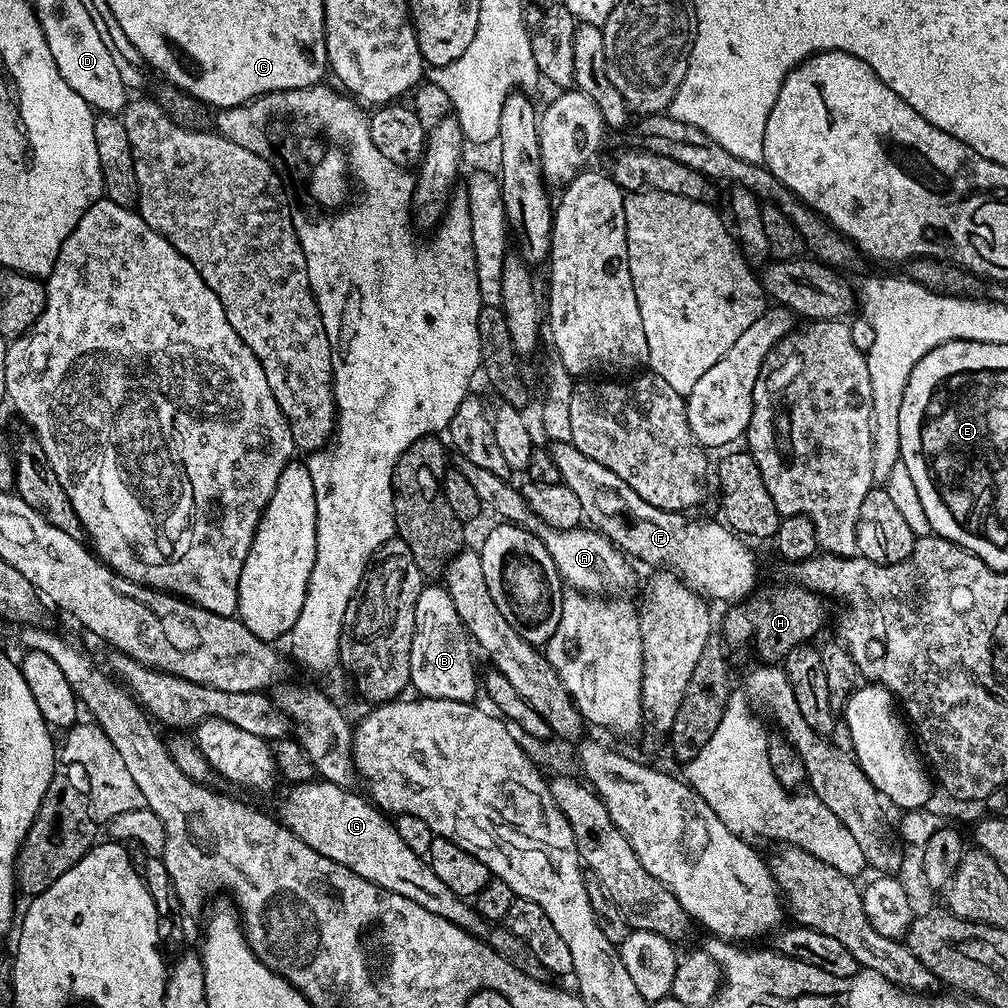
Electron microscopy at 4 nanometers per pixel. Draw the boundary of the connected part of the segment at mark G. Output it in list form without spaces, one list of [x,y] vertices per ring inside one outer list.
[[[319,778],[306,784],[291,785],[287,790],[289,792],[280,800],[278,819],[294,835],[302,838],[310,850],[318,850],[318,854],[354,870],[354,874],[394,894],[402,894],[402,898],[410,898],[410,902],[418,902],[422,910],[430,910],[430,914],[438,914],[438,918],[446,918],[474,936],[486,937],[490,947],[508,956],[527,976],[538,978],[543,975],[536,956],[525,949],[522,941],[503,926],[490,927],[489,921],[483,920],[471,903],[464,904],[463,898],[452,889],[455,887],[438,878],[427,859],[414,854],[414,850],[402,842],[395,823],[371,799],[360,797],[359,791],[334,786],[329,780]]]

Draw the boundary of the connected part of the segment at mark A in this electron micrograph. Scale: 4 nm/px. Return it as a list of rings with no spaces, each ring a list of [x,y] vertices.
[[[457,455],[454,464],[455,471],[461,472],[470,482],[478,494],[481,505],[488,508],[494,515],[500,516],[501,521],[517,524],[527,532],[533,532],[536,537],[546,546],[550,558],[556,567],[556,575],[568,588],[577,588],[579,592],[589,594],[600,594],[604,592],[616,592],[628,580],[628,564],[623,552],[611,544],[601,532],[593,530],[588,526],[571,528],[570,530],[558,530],[552,528],[546,522],[542,522],[530,510],[528,501],[524,499],[523,491],[519,487],[515,488],[509,481],[498,474],[490,474],[490,470],[482,470],[482,466],[474,466],[470,458]]]

